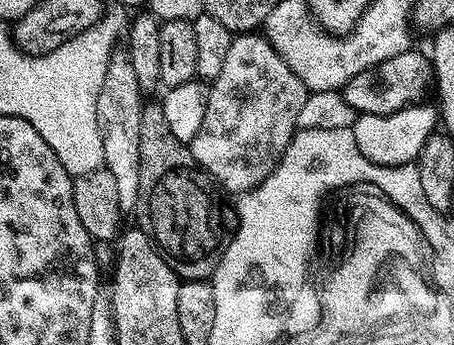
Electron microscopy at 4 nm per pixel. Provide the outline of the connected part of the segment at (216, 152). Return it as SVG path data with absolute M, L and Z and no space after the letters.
M255 31L232 36L221 75L213 78L207 90L207 106L205 119L201 119L201 131L197 131L189 143L195 164L207 172L216 186L224 190L227 188L234 195L255 189L275 170L285 147L289 147L293 135L299 129L297 114L301 112L301 103L305 103L308 92L303 81L297 79L297 75L293 75L285 61L273 51L266 37Z

